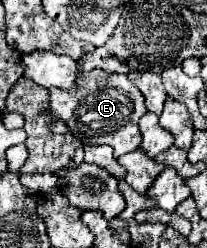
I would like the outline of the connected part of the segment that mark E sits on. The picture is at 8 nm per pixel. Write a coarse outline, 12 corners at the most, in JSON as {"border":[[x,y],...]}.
{"border":[[81,72],[51,112],[115,158],[141,146],[143,94],[125,74]]}

